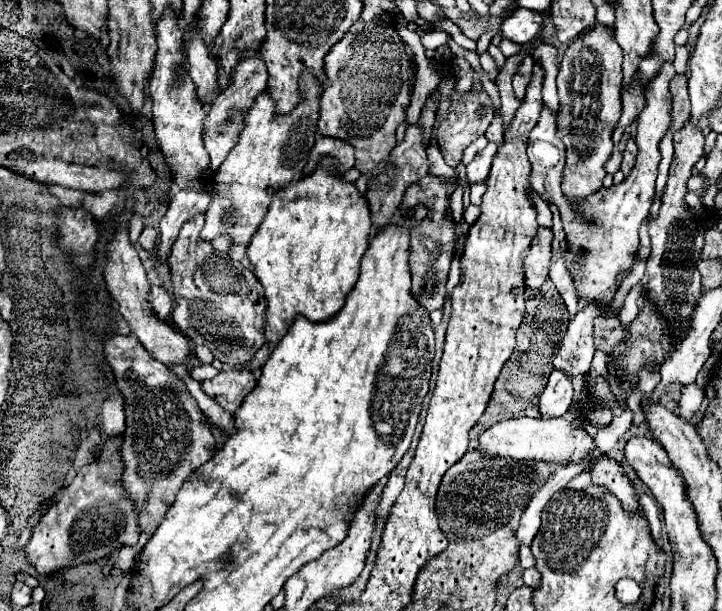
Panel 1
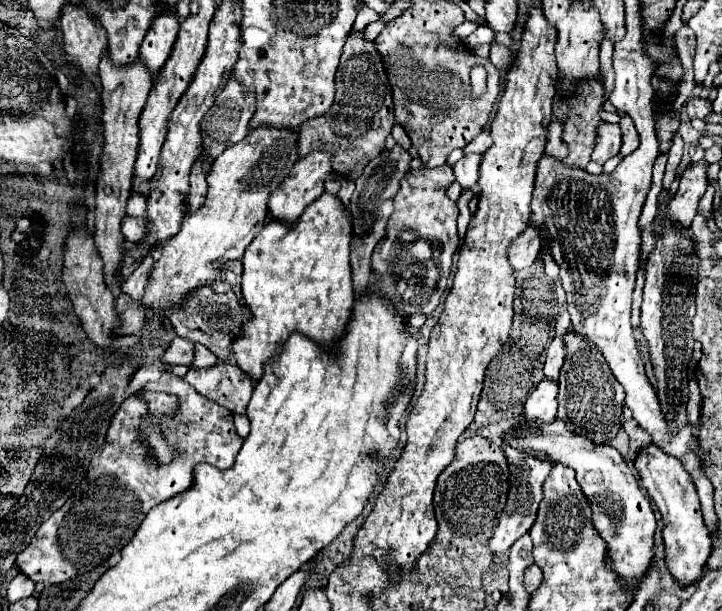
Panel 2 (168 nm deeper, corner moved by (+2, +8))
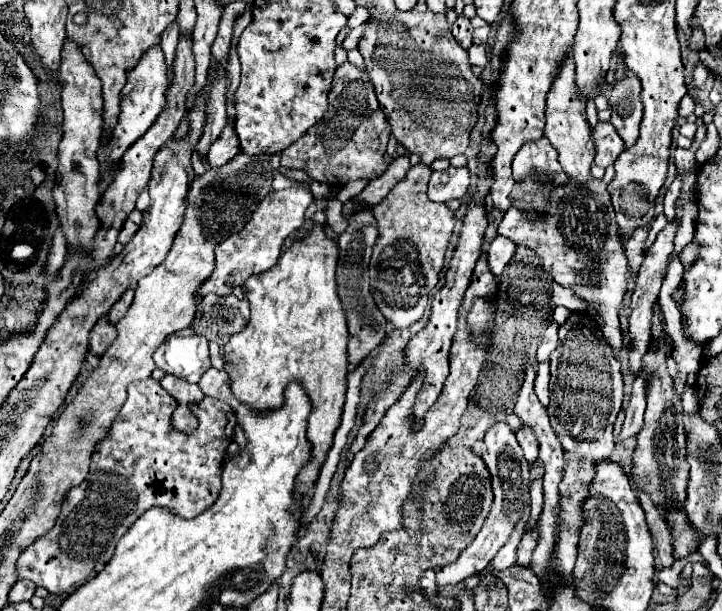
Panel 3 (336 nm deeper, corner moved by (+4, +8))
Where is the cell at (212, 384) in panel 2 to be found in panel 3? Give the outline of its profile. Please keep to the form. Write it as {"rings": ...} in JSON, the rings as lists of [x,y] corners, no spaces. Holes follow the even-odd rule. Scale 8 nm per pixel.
{"rings":[[[164,375],[164,379],[160,381],[160,385],[176,399],[176,403],[180,405],[188,405],[188,403],[196,403],[204,397],[204,393],[200,391],[198,385],[190,385],[184,383],[182,379],[176,379],[174,375]]]}

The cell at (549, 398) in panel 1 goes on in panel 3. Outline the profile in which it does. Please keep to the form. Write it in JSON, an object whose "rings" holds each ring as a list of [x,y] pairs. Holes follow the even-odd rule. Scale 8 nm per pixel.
{"rings":[[[524,427],[522,431],[516,433],[516,439],[524,451],[524,459],[528,461],[528,465],[532,465],[538,457],[538,443],[536,443],[536,437],[534,433],[530,431],[530,427]]]}

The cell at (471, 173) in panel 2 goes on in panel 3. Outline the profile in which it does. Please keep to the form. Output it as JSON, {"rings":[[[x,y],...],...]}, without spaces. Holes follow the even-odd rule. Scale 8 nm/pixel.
{"rings":[[[446,167],[434,171],[428,181],[428,199],[434,203],[448,203],[450,199],[462,199],[468,193],[470,171],[468,167]]]}

